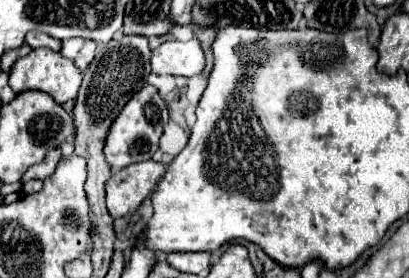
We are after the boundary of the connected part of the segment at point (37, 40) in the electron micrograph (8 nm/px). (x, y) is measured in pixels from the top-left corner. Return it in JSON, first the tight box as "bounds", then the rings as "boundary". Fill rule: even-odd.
{"bounds":[26,31,60,51],"boundary":[[[28,31],[28,33],[26,33],[26,43],[28,43],[32,49],[46,45],[46,47],[50,47],[52,51],[60,51],[60,41],[58,41],[58,39],[50,37],[50,35],[46,35],[46,33],[38,33],[38,31]]]}

